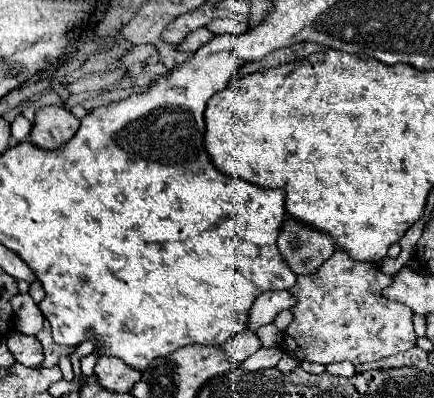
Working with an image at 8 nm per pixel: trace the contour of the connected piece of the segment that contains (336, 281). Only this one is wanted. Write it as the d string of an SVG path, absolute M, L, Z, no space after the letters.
M336 250L316 274L298 276L292 290L296 306L290 310L294 320L284 330L282 350L296 360L318 364L352 362L354 366L406 352L414 346L416 334L412 328L412 310L408 306L382 300L380 292L388 286L388 276L370 262L356 262L346 252Z

